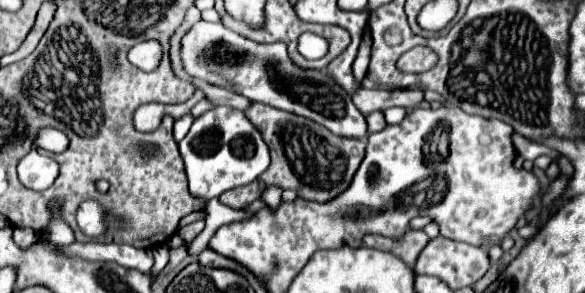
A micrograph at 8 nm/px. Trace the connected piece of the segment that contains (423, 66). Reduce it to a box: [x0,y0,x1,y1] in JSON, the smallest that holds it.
[398,47,438,73]

